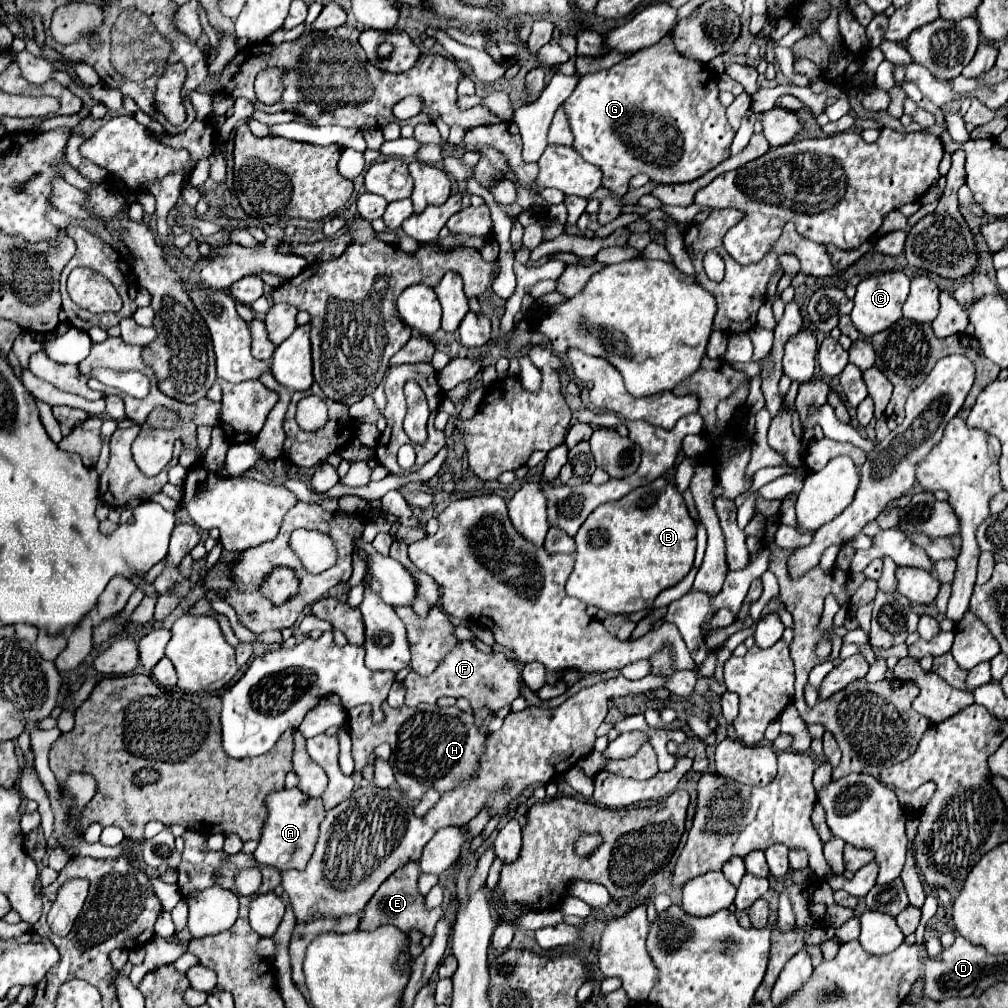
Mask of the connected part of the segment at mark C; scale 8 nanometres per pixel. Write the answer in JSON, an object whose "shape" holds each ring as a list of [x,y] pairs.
{"shape":[[[884,272],[884,274],[876,274],[876,276],[862,280],[856,286],[854,310],[850,314],[854,326],[866,338],[870,338],[876,332],[882,332],[888,326],[892,326],[898,318],[902,318],[902,306],[906,302],[908,290],[910,290],[910,278],[904,272]]]}

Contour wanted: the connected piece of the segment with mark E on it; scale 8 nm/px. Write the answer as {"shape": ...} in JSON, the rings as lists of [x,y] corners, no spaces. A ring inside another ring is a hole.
{"shape":[[[416,862],[404,864],[402,868],[398,868],[380,888],[378,892],[368,900],[366,908],[362,910],[360,916],[360,930],[374,930],[378,926],[390,924],[396,926],[400,932],[404,932],[406,936],[412,930],[418,930],[426,936],[432,936],[434,932],[434,924],[442,918],[442,908],[432,908],[428,910],[424,906],[424,896],[418,892],[418,876],[420,876],[420,868]]]}

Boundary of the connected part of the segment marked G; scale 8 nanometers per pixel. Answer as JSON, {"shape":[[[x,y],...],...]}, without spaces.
{"shape":[[[672,32],[652,48],[636,52],[610,70],[584,74],[578,88],[566,100],[566,118],[574,136],[572,148],[590,164],[602,170],[602,186],[610,192],[600,200],[598,222],[608,224],[622,214],[622,198],[628,194],[628,180],[640,172],[658,184],[692,182],[730,158],[730,144],[736,130],[726,118],[726,108],[718,100],[718,76],[706,64],[684,58],[672,42]]]}

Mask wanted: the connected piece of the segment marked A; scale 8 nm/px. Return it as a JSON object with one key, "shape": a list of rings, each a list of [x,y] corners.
{"shape":[[[284,788],[280,792],[270,792],[264,800],[266,804],[266,822],[262,828],[262,836],[258,842],[258,848],[254,850],[254,858],[258,864],[268,864],[278,870],[302,870],[306,868],[314,844],[318,840],[318,826],[320,826],[326,810],[322,806],[321,798],[312,798],[302,794],[298,788]]]}

